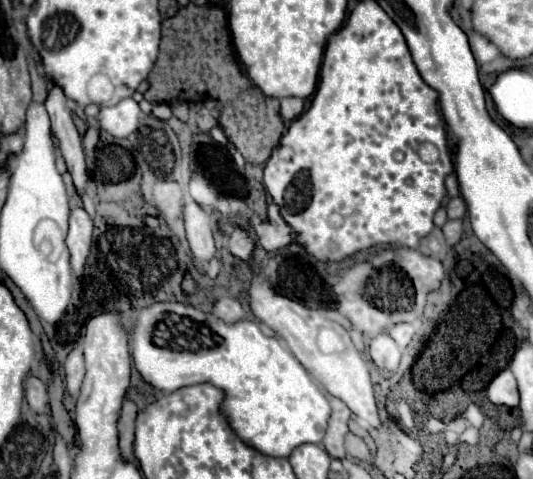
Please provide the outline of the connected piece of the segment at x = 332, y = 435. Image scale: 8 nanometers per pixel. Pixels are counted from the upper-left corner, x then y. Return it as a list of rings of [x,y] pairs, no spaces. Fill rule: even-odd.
[[[327,395],[329,401],[331,401],[331,407],[333,407],[333,415],[331,415],[331,421],[329,421],[329,429],[325,433],[325,439],[323,439],[323,447],[327,449],[327,453],[335,459],[345,459],[347,453],[345,453],[345,445],[343,445],[343,439],[345,435],[349,433],[347,429],[347,421],[349,421],[349,415],[351,411],[347,409],[345,403],[341,403],[339,399]]]

